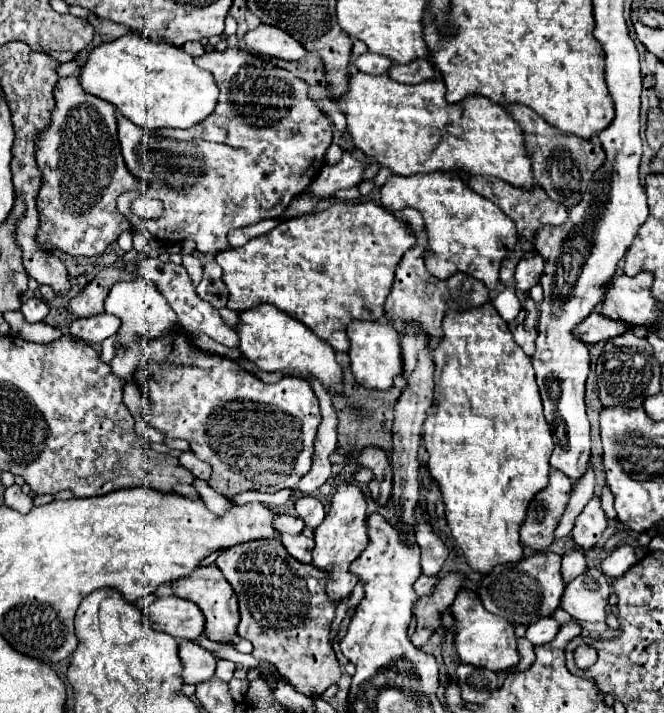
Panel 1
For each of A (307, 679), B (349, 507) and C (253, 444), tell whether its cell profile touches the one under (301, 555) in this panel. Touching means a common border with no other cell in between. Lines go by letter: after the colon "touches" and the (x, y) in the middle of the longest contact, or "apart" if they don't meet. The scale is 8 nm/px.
A: touches (292, 555)
B: touches (312, 549)
C: apart

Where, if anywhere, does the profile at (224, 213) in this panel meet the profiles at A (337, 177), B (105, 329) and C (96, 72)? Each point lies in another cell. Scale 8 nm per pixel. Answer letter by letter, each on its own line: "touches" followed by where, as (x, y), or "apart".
A: touches (314, 177)
B: apart
C: touches (213, 79)

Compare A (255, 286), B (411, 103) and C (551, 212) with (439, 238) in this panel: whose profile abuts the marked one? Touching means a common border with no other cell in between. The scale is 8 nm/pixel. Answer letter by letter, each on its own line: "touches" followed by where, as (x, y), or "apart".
A: touches (384, 207)
B: touches (430, 172)
C: touches (495, 205)

